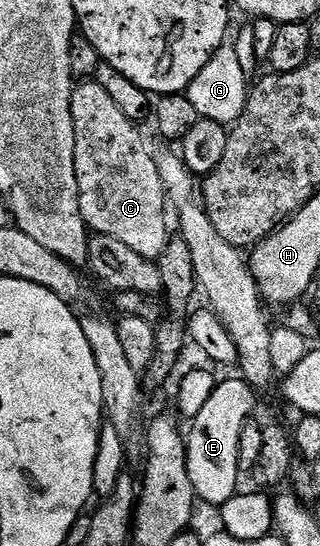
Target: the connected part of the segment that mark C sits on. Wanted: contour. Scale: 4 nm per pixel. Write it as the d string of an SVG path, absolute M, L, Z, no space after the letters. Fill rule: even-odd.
M94 81L80 82L72 90L71 112L81 217L94 234L114 237L141 253L141 257L158 261L169 238L169 196L161 185L155 155L147 148L140 128L117 109L109 93Z

